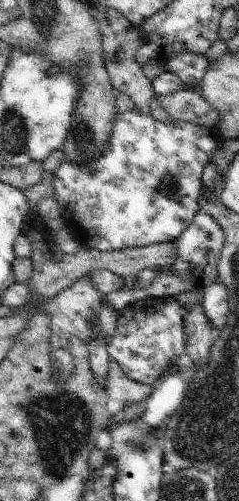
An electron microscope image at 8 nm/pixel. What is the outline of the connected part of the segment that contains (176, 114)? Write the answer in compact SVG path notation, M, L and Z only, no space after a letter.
M180 90L170 96L158 95L160 106L173 120L192 122L206 127L216 126L222 116L199 92Z

